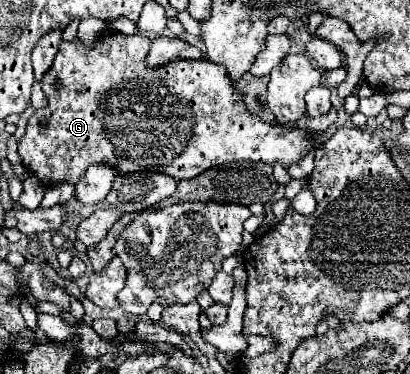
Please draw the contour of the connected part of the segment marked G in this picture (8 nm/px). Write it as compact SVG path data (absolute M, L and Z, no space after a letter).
M139 33L103 35L95 43L95 49L85 49L79 39L73 43L61 43L51 69L41 81L49 107L35 111L29 119L25 137L19 141L19 155L25 169L31 171L45 187L65 181L77 183L91 163L109 163L119 173L159 171L155 165L161 165L159 173L175 179L193 179L211 167L231 161L261 161L269 165L281 163L289 169L317 147L317 139L303 129L263 123L259 117L251 115L243 103L241 91L237 91L221 65L197 59L173 61L159 69L147 69L147 53L149 39Z

